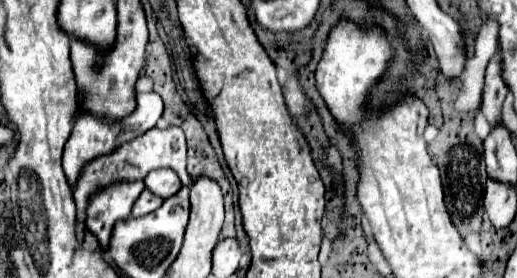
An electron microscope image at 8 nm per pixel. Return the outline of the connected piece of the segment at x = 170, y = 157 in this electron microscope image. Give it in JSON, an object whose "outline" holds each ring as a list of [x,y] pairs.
{"outline":[[[168,126],[168,128],[152,128],[148,130],[146,134],[138,136],[136,140],[132,142],[126,142],[122,144],[120,148],[116,148],[112,154],[108,156],[102,156],[102,158],[96,158],[92,160],[86,170],[82,172],[78,184],[76,184],[76,194],[74,194],[74,200],[76,200],[76,208],[78,208],[78,214],[76,214],[76,236],[78,236],[78,242],[84,242],[86,238],[86,210],[88,210],[88,202],[90,198],[112,186],[112,184],[118,184],[118,182],[134,182],[134,180],[144,180],[144,176],[156,168],[170,168],[174,172],[178,172],[178,176],[182,178],[182,184],[184,186],[190,186],[192,184],[192,178],[186,170],[186,140],[184,140],[184,132],[182,128],[178,126]]]}

